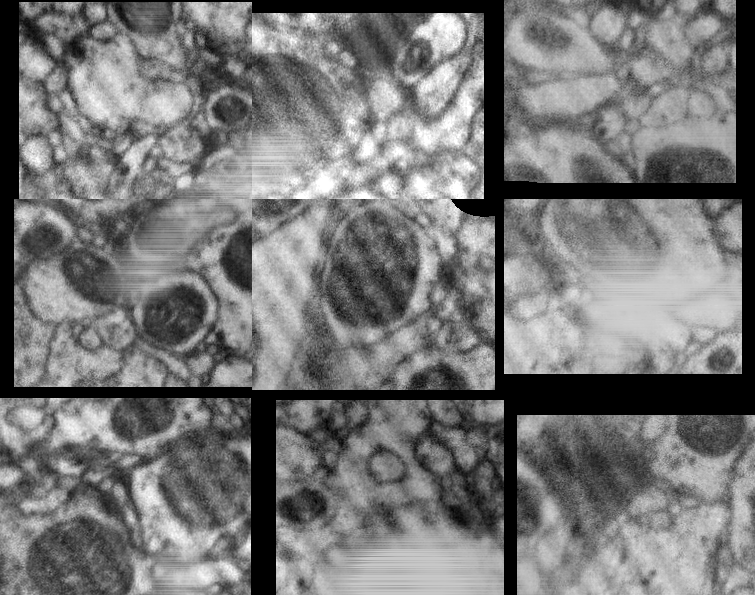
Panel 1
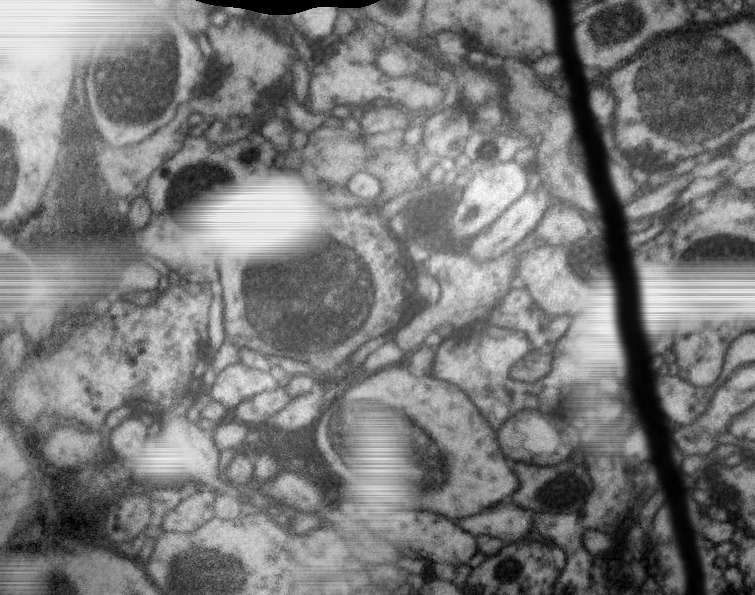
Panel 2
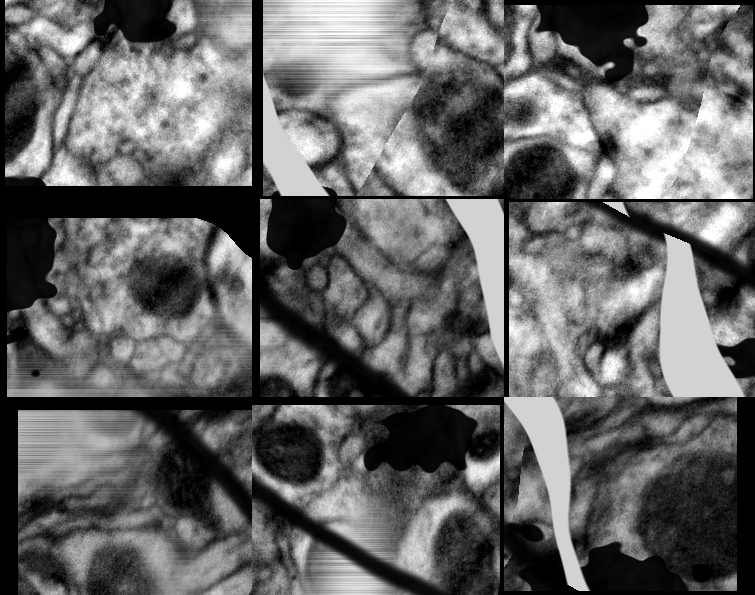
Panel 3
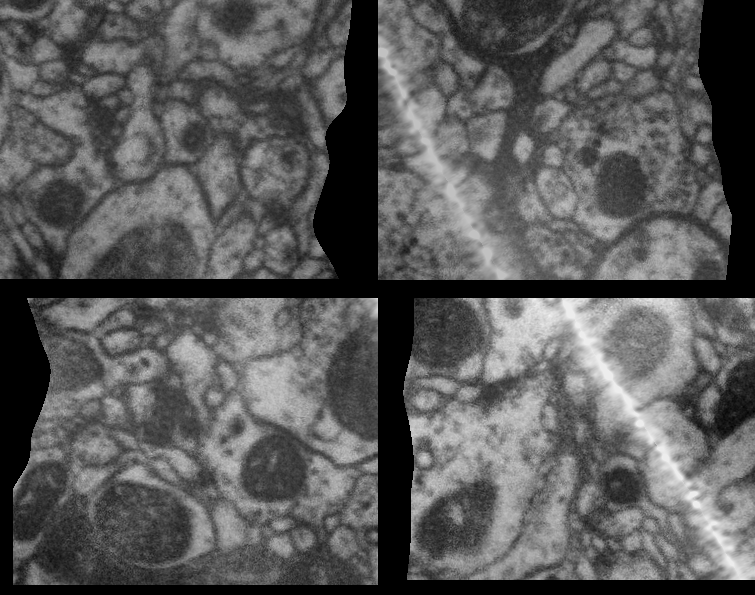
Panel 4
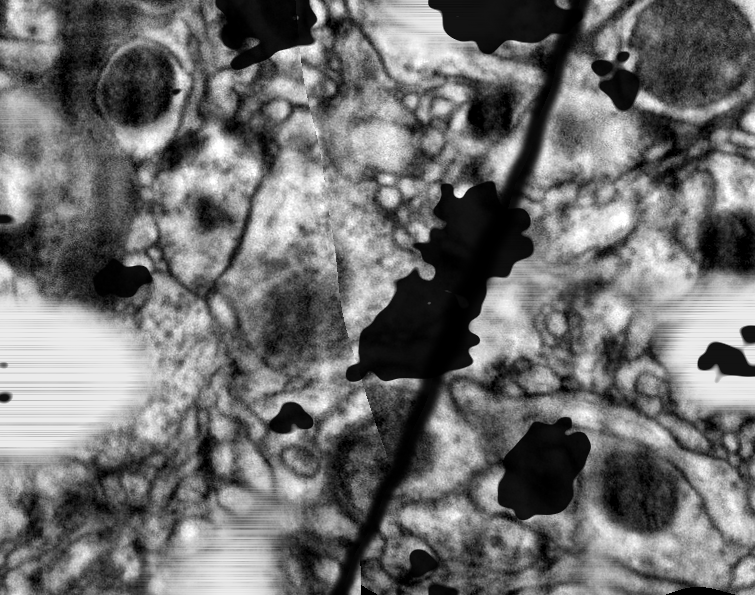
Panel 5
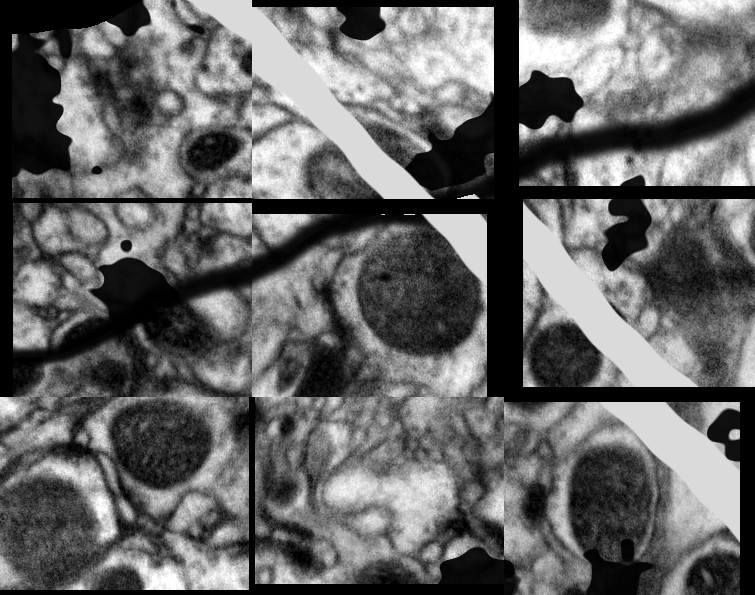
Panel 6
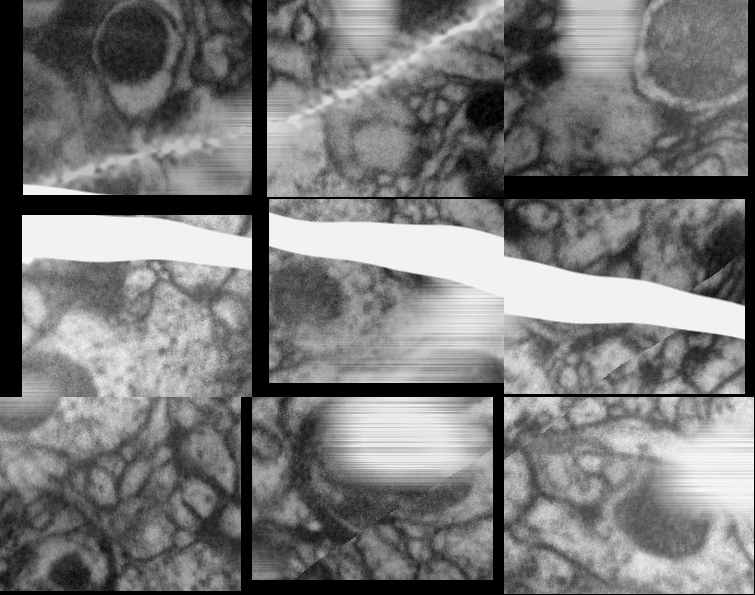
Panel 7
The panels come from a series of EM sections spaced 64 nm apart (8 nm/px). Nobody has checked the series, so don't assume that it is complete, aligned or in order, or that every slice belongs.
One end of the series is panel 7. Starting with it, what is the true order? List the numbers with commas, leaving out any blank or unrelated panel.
7, 5, 4, 3, 2, 6, 1

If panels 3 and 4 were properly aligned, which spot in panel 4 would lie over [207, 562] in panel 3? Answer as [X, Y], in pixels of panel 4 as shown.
[682, 434]

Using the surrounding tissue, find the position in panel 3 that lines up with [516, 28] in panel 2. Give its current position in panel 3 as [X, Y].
[677, 133]

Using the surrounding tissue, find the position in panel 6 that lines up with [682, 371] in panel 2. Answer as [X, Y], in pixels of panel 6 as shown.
[37, 311]

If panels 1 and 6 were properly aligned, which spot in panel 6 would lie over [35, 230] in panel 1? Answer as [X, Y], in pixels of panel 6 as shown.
[232, 362]

